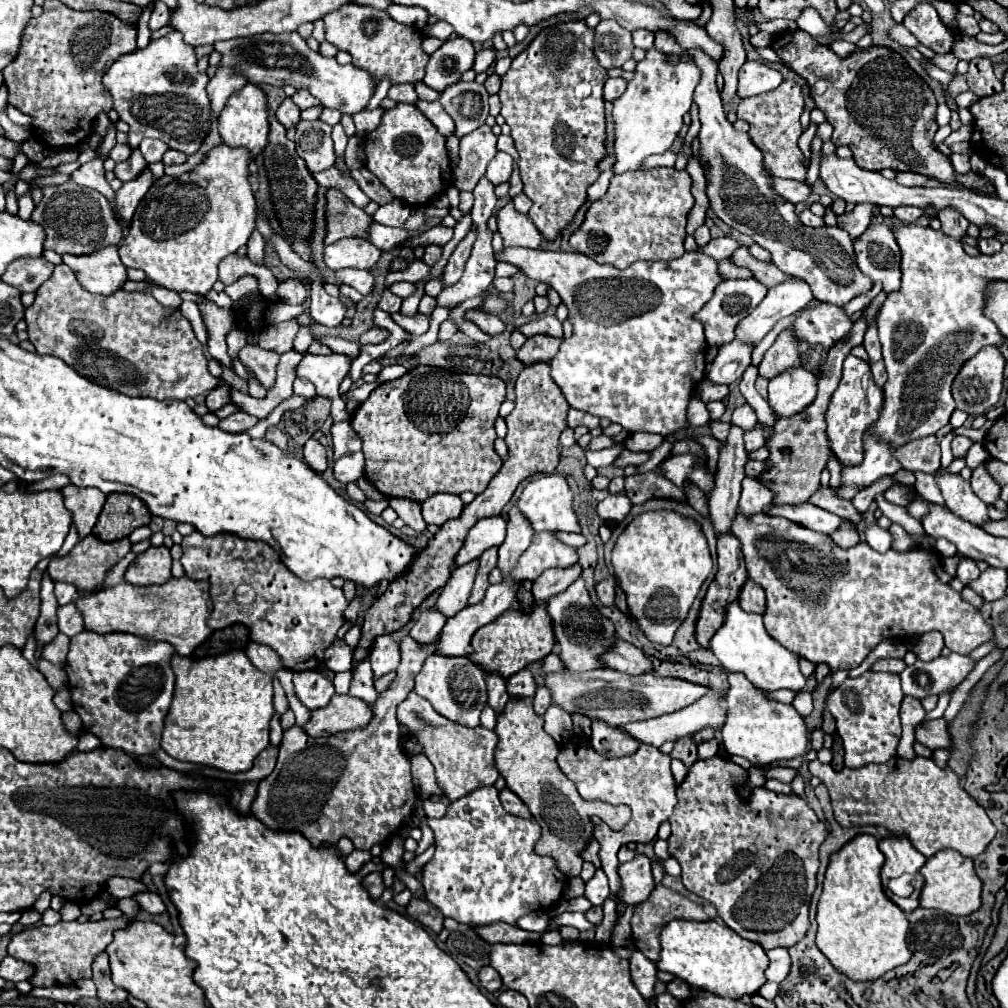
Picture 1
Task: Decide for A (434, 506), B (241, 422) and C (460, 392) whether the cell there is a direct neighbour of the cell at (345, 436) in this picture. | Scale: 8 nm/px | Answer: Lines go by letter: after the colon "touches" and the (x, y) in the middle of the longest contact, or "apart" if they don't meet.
A: apart
B: apart
C: touches (357, 434)

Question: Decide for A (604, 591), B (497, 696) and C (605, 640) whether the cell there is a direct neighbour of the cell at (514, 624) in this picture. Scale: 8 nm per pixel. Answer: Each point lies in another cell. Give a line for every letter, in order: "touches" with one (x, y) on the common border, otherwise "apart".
A: apart
B: touches (498, 672)
C: touches (553, 625)

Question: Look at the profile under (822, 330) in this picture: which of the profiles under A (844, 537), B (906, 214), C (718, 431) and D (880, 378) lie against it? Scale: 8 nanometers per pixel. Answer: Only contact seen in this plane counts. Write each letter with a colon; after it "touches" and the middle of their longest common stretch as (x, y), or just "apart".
A: apart
B: apart
C: apart
D: apart

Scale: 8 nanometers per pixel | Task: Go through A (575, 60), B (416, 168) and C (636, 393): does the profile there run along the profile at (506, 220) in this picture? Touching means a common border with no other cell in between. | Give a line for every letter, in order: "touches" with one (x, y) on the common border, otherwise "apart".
A: touches (535, 225)
B: apart
C: touches (521, 247)

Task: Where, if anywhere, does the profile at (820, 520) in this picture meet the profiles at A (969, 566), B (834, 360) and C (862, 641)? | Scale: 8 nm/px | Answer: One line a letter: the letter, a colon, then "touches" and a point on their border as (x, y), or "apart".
A: apart
B: touches (789, 505)
C: touches (798, 523)

